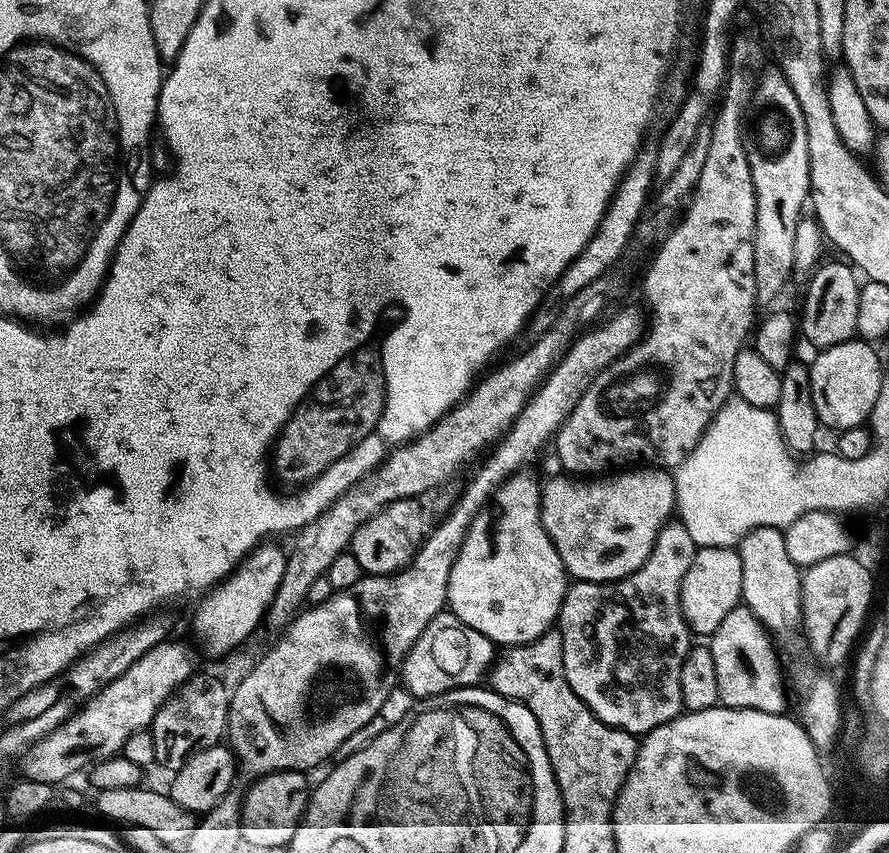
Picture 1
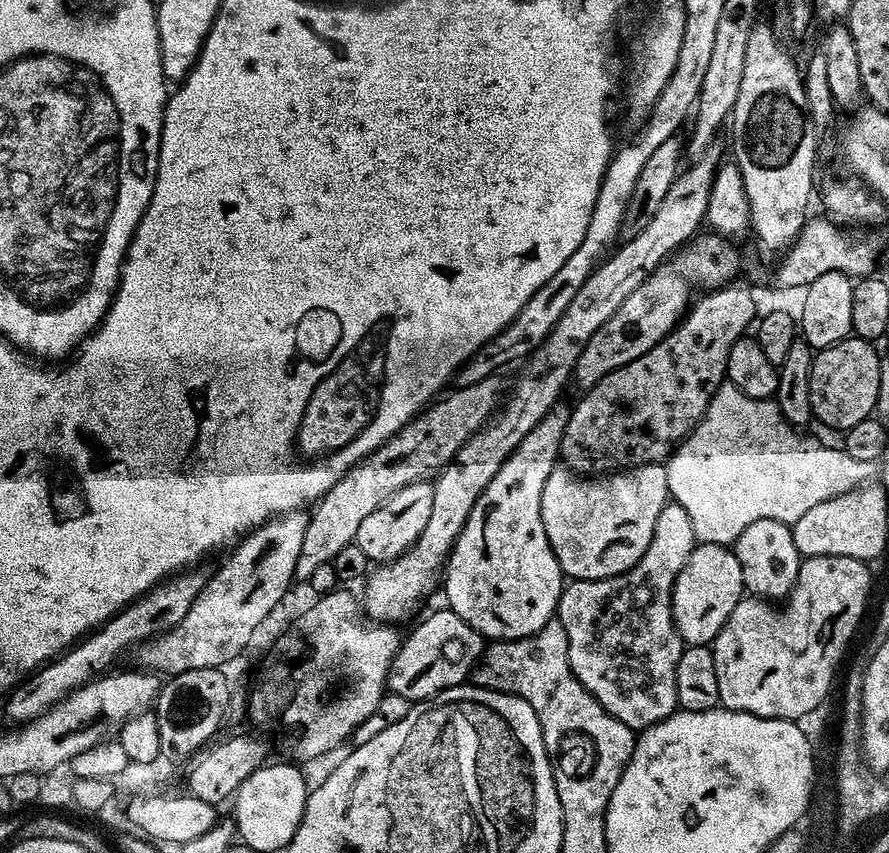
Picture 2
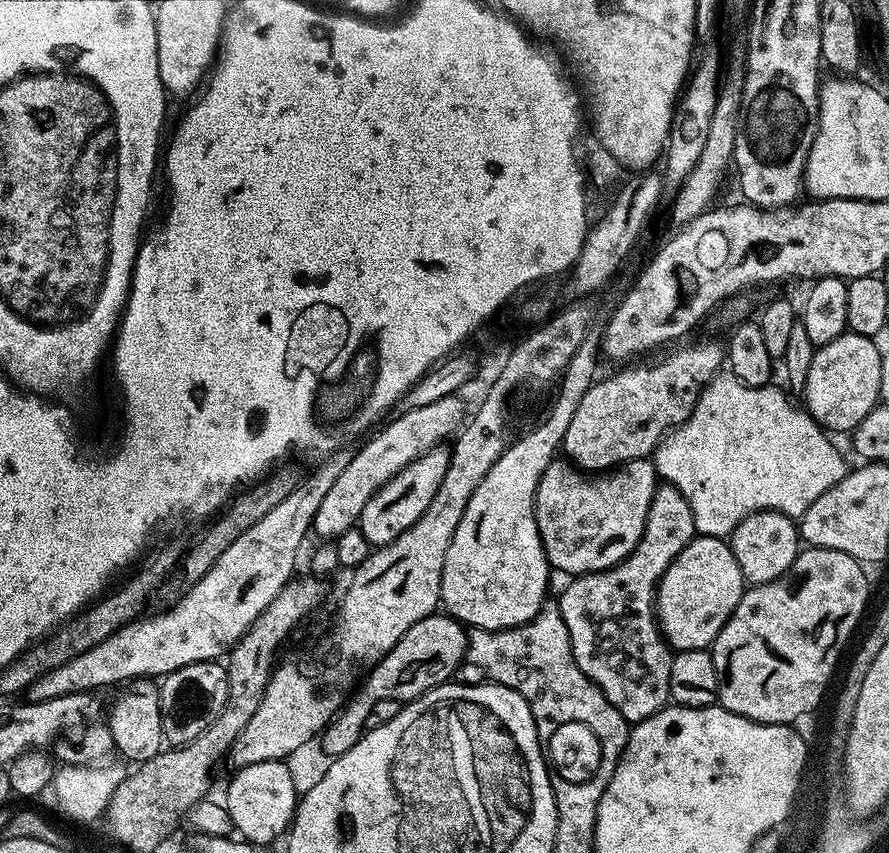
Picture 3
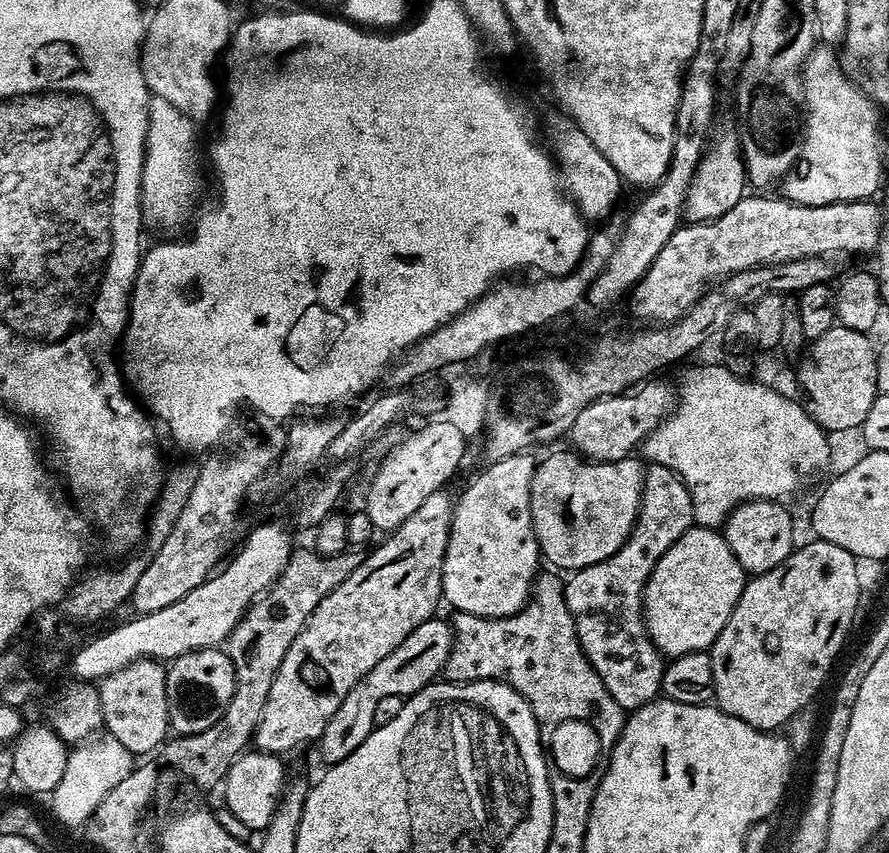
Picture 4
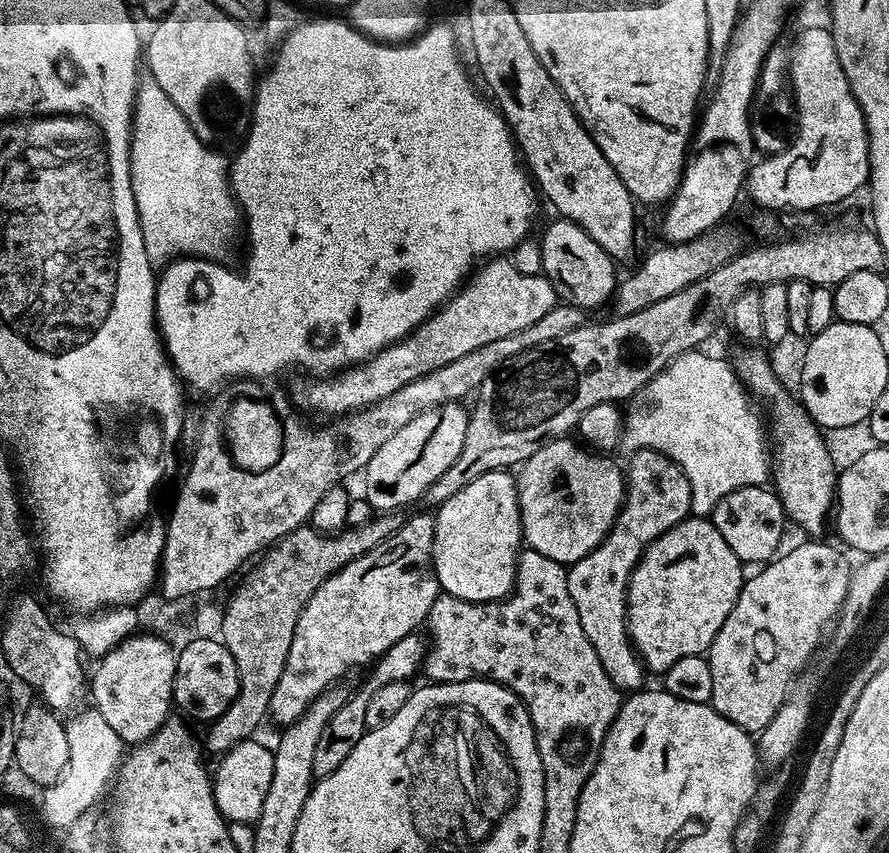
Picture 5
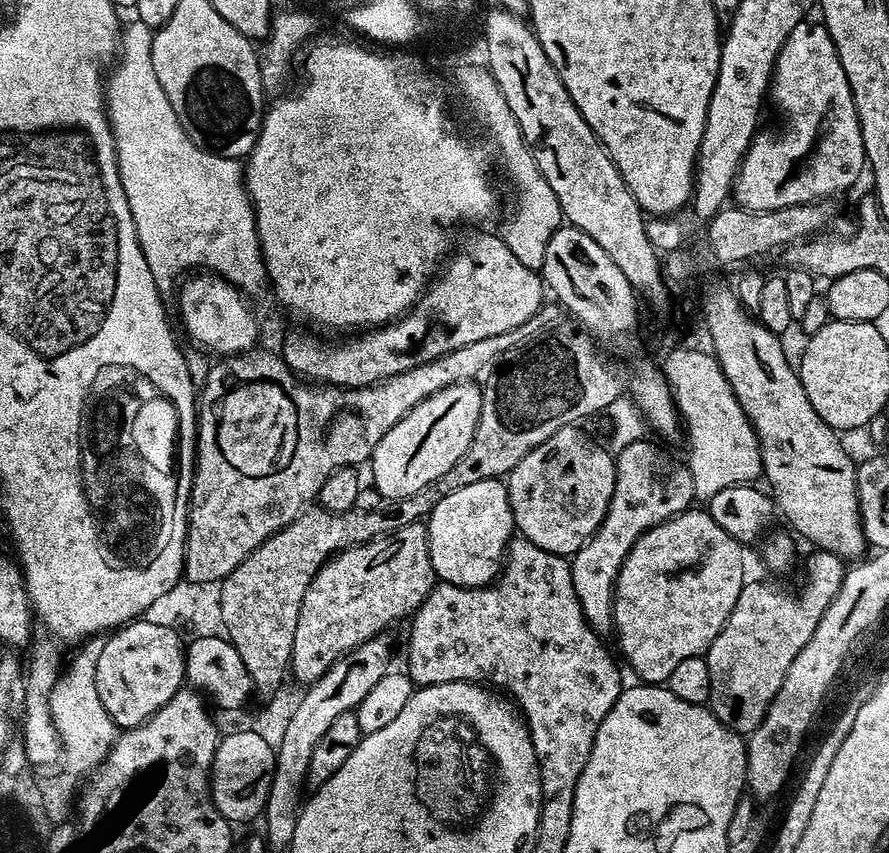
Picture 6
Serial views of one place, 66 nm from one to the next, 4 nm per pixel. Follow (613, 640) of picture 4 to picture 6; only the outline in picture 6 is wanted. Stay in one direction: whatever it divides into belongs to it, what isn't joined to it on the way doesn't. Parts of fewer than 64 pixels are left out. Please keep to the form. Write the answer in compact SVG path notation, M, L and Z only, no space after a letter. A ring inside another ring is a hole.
M651 438L635 440L619 449L615 453L614 463L616 477L610 506L594 535L570 558L574 594L578 594L578 602L588 625L601 638L613 631L612 603L616 597L616 579L634 542L638 542L646 530L680 512L689 511L693 507L692 500L697 499L694 478L687 463L681 457L679 460L674 453L659 448Z

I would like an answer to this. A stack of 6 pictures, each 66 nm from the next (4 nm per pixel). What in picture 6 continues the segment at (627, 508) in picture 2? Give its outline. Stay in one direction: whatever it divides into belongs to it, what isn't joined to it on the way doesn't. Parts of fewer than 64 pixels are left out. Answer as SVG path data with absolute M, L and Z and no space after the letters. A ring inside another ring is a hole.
M569 426L550 434L506 477L515 531L534 546L569 558L588 542L602 522L616 477L613 453L603 443L595 444L582 429Z

